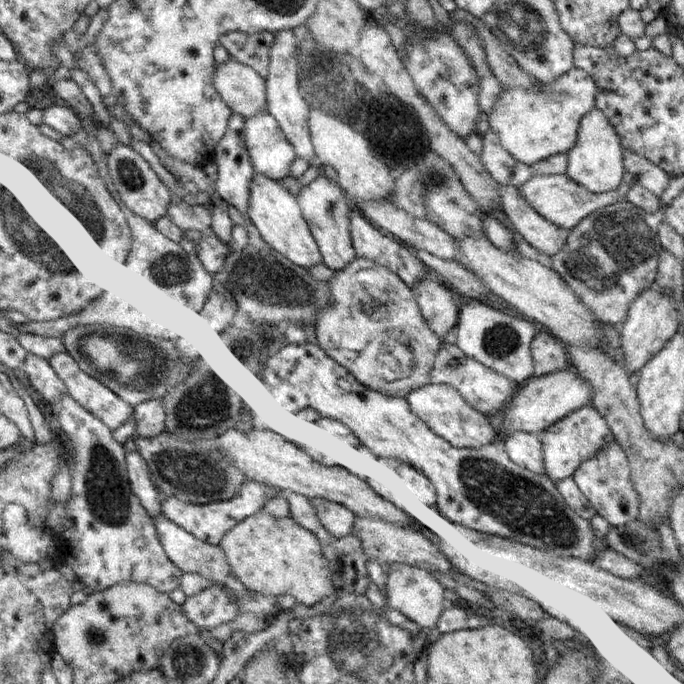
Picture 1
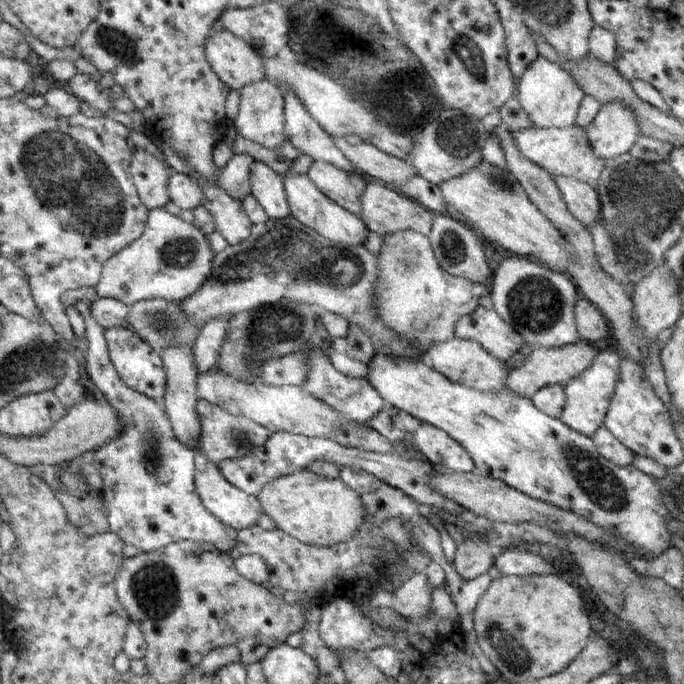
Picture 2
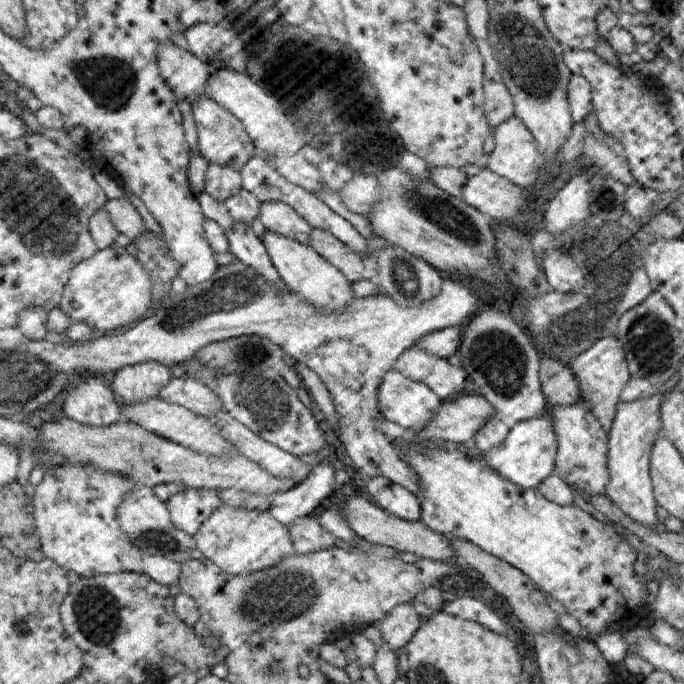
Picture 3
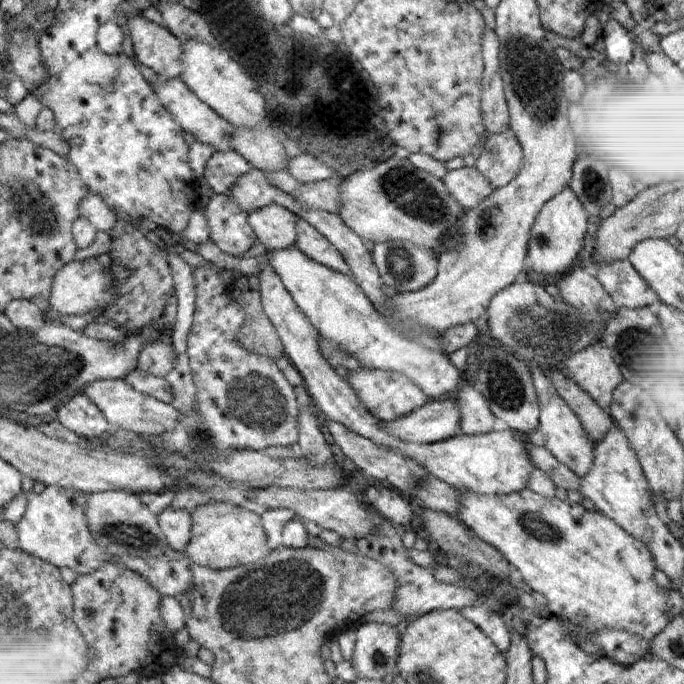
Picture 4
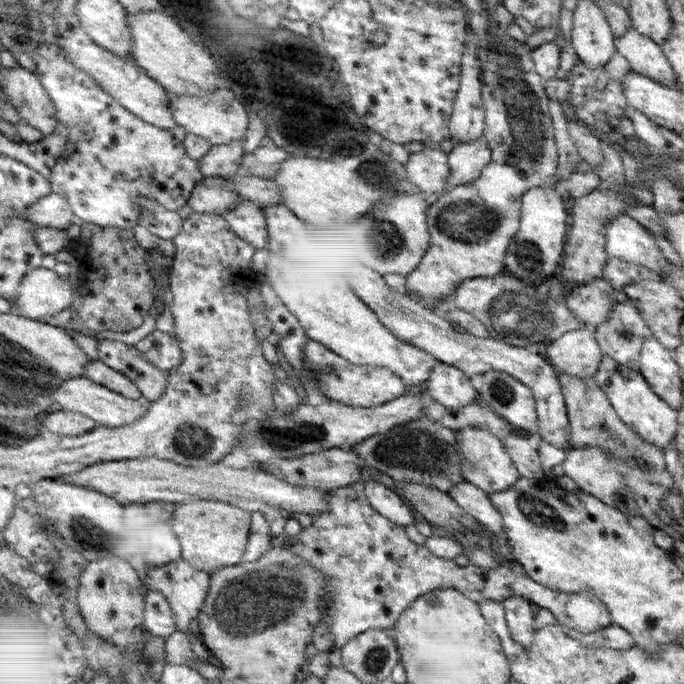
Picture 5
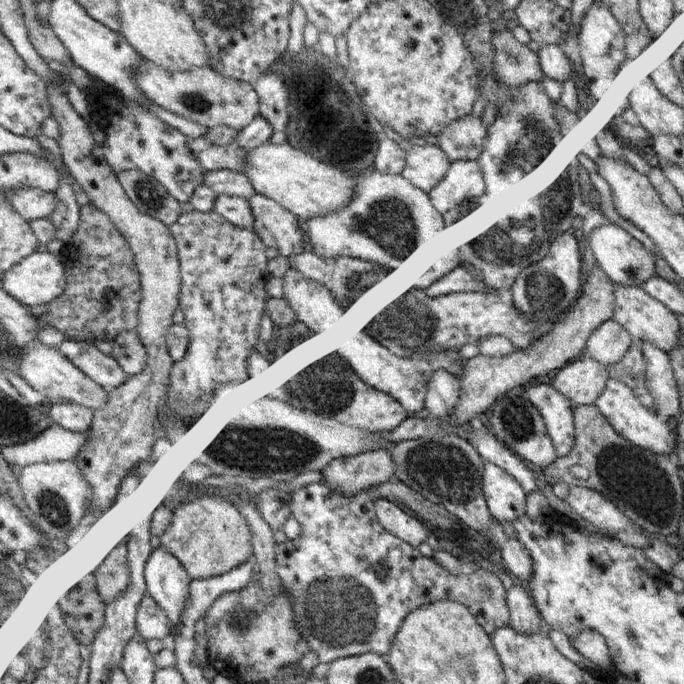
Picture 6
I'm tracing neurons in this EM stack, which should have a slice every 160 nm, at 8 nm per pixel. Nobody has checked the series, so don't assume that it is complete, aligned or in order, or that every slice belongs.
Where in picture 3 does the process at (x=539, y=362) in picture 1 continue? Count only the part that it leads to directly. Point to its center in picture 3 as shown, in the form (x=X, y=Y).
(x=559, y=385)

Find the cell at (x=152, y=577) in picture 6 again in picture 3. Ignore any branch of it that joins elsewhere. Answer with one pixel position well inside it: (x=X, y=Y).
(x=189, y=509)

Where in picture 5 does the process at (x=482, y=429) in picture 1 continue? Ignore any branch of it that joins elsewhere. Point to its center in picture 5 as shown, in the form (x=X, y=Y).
(x=357, y=387)

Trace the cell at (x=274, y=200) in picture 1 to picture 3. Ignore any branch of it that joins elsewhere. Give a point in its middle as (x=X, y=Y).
(x=313, y=279)

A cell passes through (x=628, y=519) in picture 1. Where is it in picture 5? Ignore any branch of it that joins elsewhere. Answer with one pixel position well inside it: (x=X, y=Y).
(x=412, y=323)

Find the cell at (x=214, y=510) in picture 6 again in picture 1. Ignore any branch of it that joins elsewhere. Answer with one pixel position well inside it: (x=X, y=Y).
(x=275, y=557)

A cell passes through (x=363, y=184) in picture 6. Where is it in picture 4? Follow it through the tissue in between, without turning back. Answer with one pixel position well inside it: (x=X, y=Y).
(x=404, y=268)

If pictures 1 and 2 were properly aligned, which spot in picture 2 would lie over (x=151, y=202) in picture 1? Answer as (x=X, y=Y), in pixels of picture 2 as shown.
(x=173, y=185)

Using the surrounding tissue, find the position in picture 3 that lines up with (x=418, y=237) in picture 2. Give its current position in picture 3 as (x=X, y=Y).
(x=383, y=280)

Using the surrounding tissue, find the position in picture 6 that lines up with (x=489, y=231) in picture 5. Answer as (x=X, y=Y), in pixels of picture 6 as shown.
(x=510, y=252)

